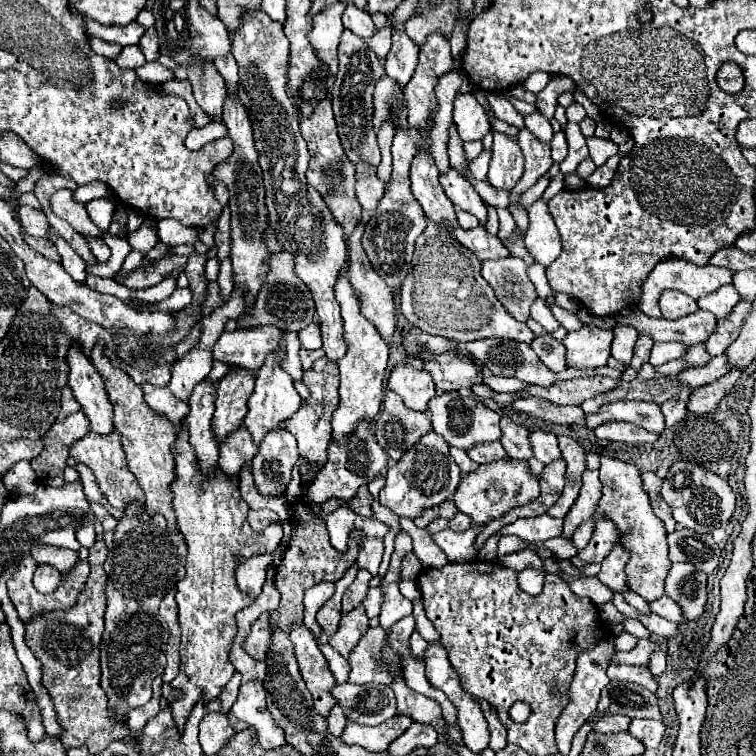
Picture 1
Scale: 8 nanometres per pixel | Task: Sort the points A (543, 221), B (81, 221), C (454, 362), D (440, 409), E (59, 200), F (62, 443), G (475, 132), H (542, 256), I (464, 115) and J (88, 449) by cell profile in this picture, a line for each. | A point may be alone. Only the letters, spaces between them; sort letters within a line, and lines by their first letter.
A H
B E
C
D
F
G I
J

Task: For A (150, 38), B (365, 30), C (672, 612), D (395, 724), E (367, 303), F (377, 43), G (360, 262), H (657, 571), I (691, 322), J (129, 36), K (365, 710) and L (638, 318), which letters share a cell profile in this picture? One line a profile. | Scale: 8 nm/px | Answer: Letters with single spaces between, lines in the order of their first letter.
A
B
C
D
E G
F
H
I L
J
K

